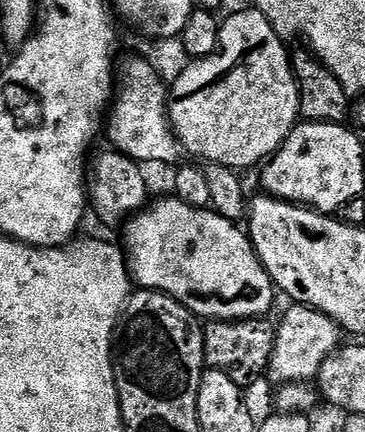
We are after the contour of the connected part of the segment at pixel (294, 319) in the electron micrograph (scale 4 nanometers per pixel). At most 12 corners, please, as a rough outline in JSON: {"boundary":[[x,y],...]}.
{"boundary":[[292,305],[266,372],[276,385],[315,380],[342,343],[321,311]]}

